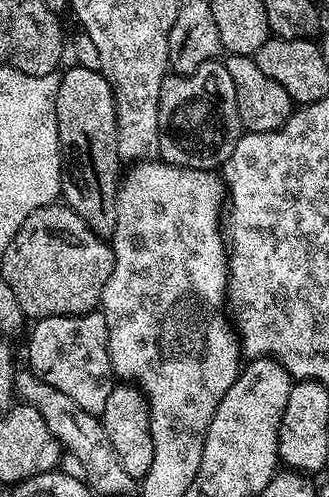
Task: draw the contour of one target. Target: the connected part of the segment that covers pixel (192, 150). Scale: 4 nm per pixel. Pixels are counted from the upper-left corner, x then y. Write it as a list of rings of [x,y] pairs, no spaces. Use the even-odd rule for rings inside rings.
[[[208,60],[188,76],[165,75],[158,98],[158,156],[165,164],[219,169],[234,154],[234,146],[241,135],[234,81],[223,62]]]

